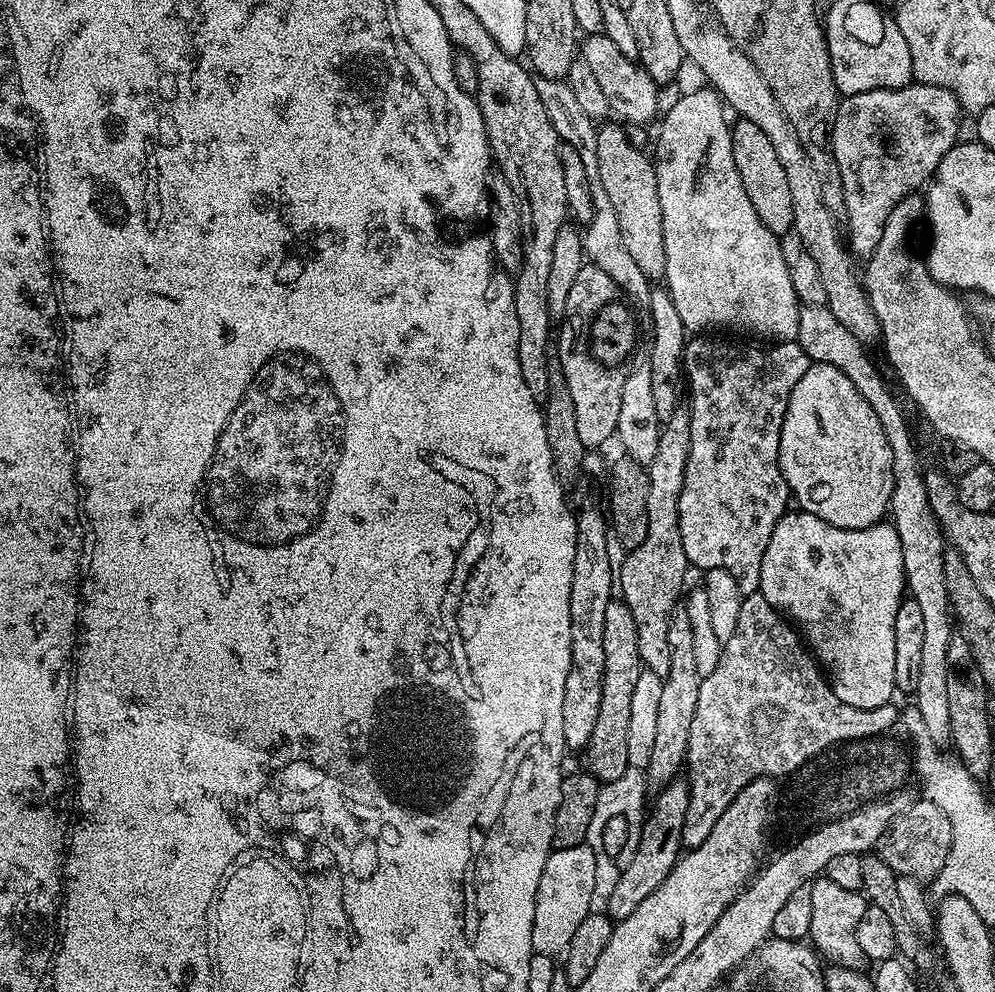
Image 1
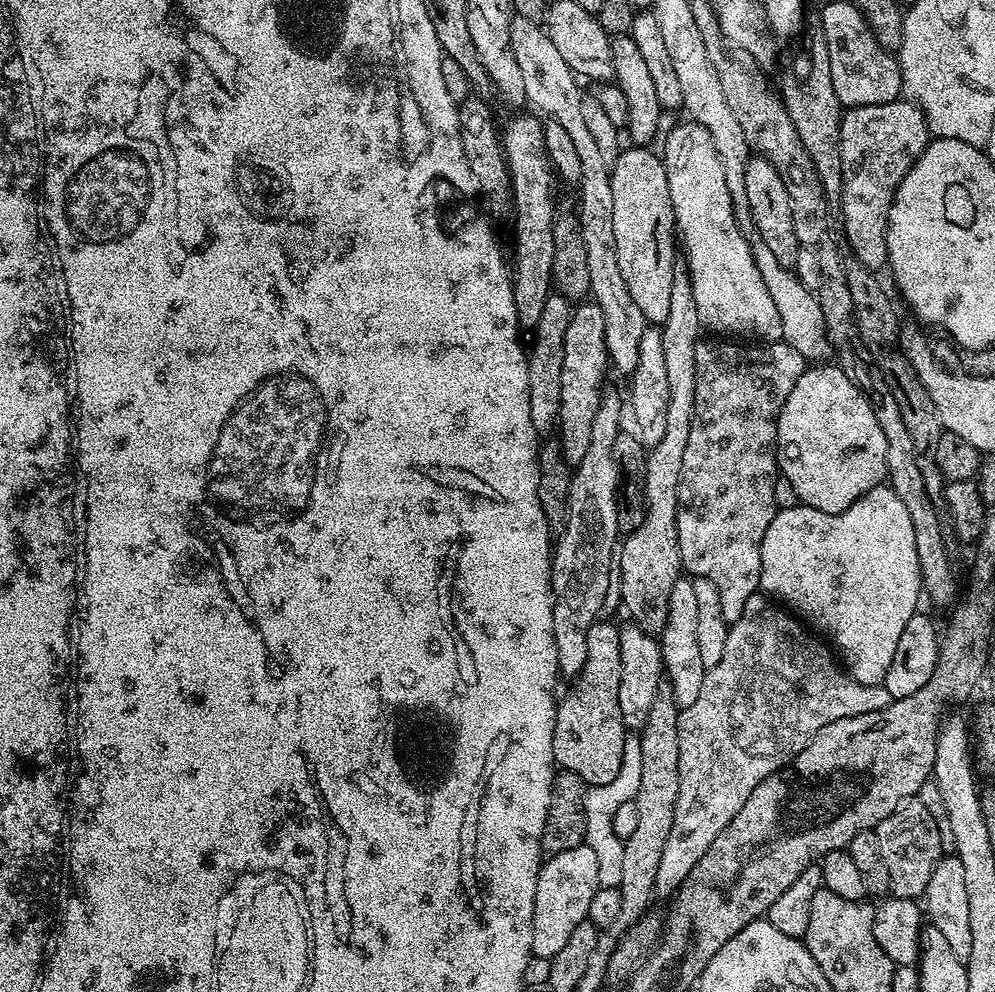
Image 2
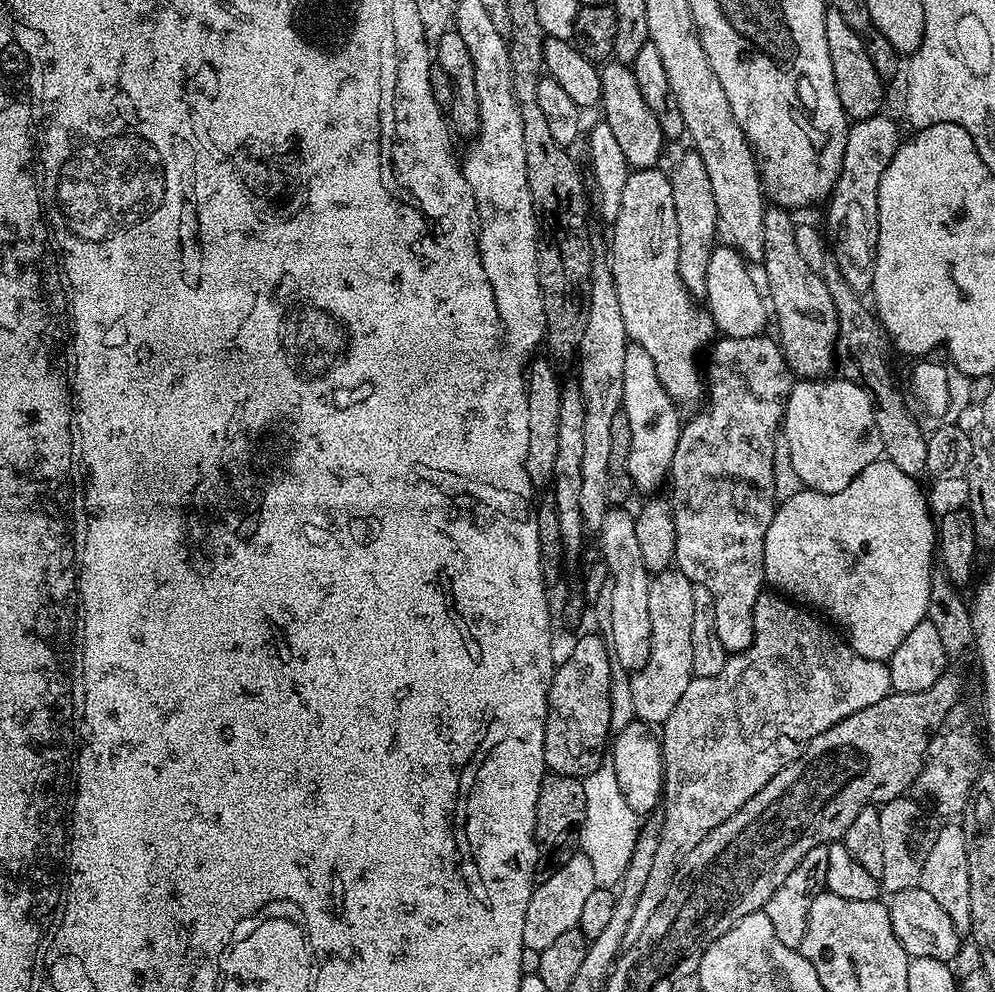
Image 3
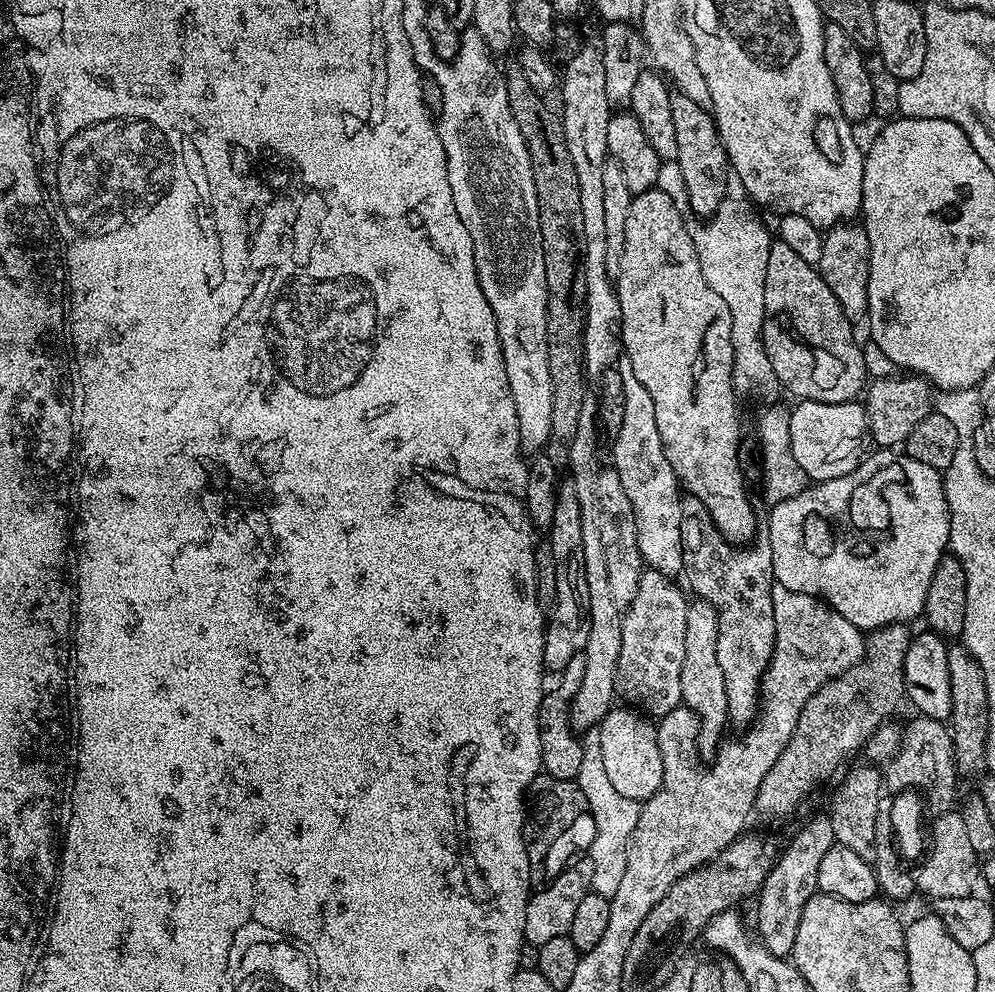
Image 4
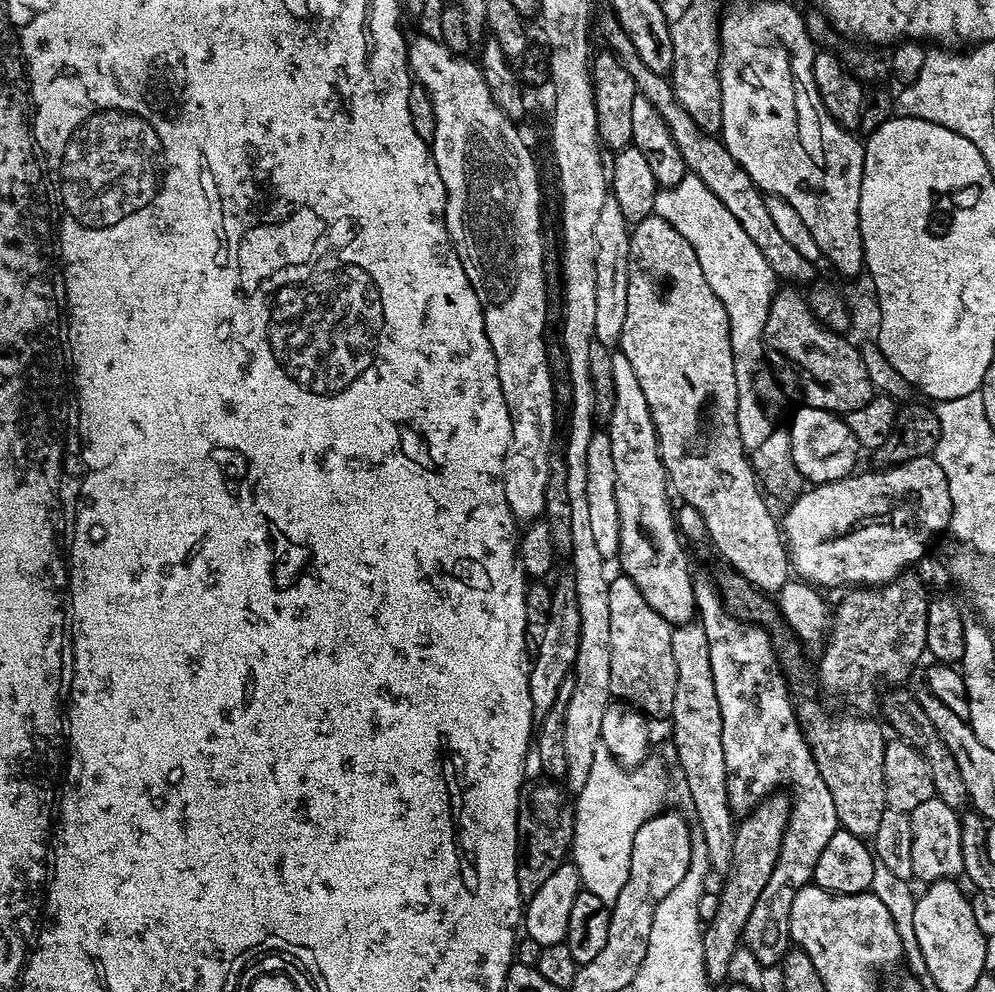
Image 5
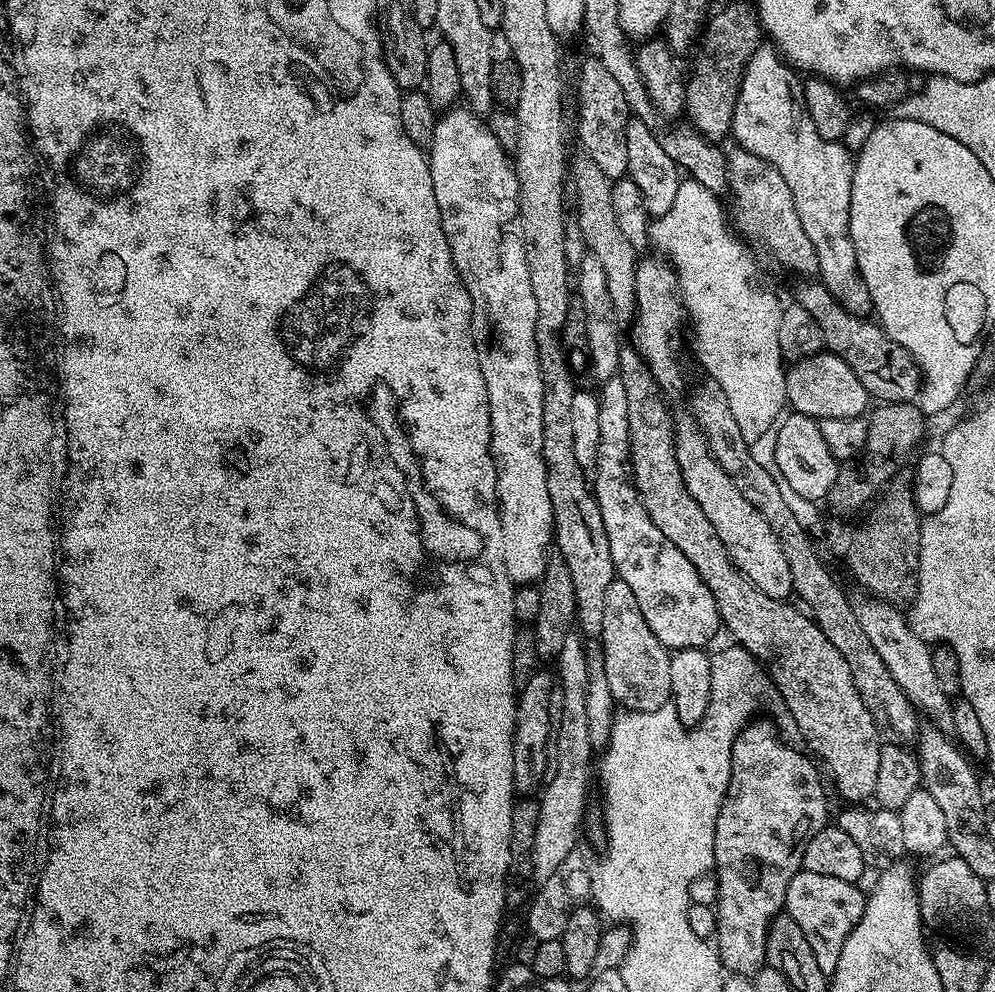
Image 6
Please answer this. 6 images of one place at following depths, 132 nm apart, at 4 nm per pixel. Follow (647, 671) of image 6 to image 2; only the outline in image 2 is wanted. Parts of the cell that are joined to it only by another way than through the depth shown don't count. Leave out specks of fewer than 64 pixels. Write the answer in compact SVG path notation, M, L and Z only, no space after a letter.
M681 578L674 582L664 629L660 631L658 639L664 659L664 675L672 689L676 706L679 709L691 706L698 699L698 690L702 690L702 678L706 671L702 666L702 657L698 655L698 609L691 579Z

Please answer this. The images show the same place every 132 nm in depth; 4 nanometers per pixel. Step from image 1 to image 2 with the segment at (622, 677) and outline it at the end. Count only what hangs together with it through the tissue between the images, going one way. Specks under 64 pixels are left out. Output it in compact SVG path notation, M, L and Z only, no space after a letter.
M599 618L590 626L586 639L586 662L579 676L568 693L563 693L556 706L554 722L554 758L563 771L578 774L582 782L593 788L606 786L618 778L618 769L622 767L622 746L626 739L624 717L626 715L618 706L618 682L622 682L622 649L619 646L620 628L612 625L606 618Z

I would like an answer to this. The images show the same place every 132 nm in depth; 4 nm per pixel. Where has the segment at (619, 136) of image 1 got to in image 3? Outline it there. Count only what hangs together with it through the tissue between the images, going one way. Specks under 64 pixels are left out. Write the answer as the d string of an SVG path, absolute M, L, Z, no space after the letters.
M657 166L629 171L618 218L610 226L610 263L629 341L654 358L658 380L670 398L684 406L705 395L706 380L696 359L713 343L717 331L707 307L696 305L699 303L678 272L678 218L674 215L672 182L662 169Z

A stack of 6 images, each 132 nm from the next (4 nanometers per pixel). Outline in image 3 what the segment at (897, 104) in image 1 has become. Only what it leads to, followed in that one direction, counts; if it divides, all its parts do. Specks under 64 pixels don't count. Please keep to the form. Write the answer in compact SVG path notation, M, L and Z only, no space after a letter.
M877 114L866 118L865 120L857 120L848 129L848 137L846 138L846 154L842 158L842 170L840 177L836 180L836 185L832 187L832 194L827 201L828 207L828 228L832 231L832 238L830 234L830 252L836 261L836 265L842 270L842 276L846 278L846 282L850 282L850 286L854 291L861 294L868 294L872 291L872 283L874 282L874 266L876 265L876 247L878 246L878 182L882 182L882 174L886 170L886 166L890 162L890 158L894 158L897 148L902 143L902 135L896 129L896 124L890 117L884 116L885 114Z

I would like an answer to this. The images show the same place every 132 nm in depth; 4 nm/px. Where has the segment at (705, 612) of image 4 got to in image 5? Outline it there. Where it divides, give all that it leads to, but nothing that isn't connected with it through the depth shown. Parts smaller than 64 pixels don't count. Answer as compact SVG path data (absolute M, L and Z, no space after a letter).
M699 622L673 627L670 650L674 650L674 666L678 670L674 710L670 717L672 744L676 747L676 760L680 763L680 772L684 775L688 796L692 799L693 806L696 807L696 816L700 819L701 830L704 831L702 839L708 851L711 871L724 874L732 865L736 824L726 794L726 758L722 758L722 710L718 710L718 694L714 691L714 674L710 670L710 642L706 642L706 630Z

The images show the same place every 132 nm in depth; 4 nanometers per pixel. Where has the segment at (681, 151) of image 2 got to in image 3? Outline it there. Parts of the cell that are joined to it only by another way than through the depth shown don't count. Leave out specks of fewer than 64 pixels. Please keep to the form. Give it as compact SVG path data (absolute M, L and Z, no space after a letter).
M717 246L710 254L710 266L706 270L706 307L716 323L717 333L734 338L750 338L761 335L770 324L770 308L762 295L762 288L752 281L749 265L732 246Z

